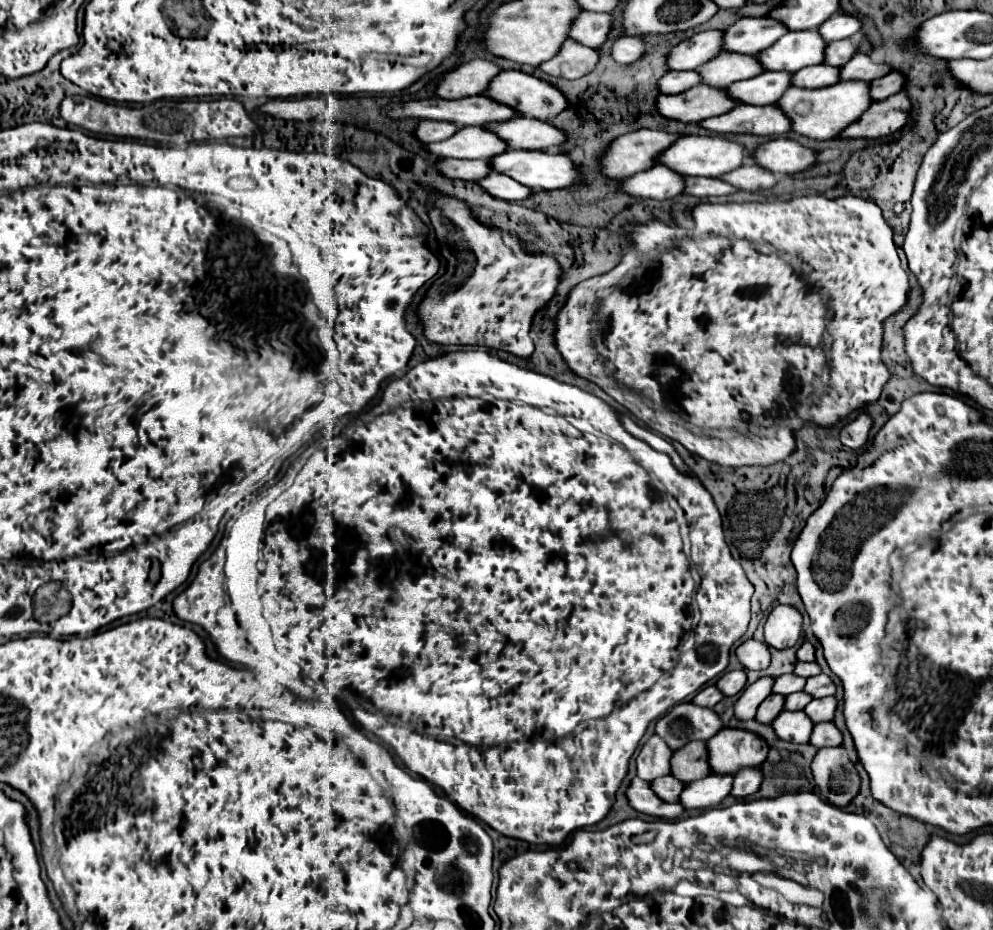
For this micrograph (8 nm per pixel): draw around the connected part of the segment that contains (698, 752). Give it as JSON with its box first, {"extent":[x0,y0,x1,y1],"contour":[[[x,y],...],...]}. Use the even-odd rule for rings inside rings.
{"extent":[670,741,710,783],"contour":[[[692,741],[682,749],[674,751],[670,763],[670,775],[680,779],[682,783],[702,779],[708,773],[710,767],[708,767],[708,751],[704,741]]]}

